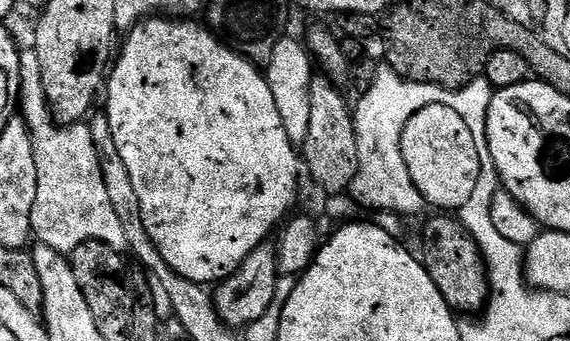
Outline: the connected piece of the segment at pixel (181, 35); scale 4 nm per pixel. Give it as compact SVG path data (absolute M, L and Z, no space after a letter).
M156 16L139 21L129 30L125 34L126 42L123 45L121 42L120 52L109 70L108 80L104 85L104 98L106 97L104 115L112 127L116 151L124 167L128 167L128 176L136 187L136 196L140 198L140 215L144 215L144 227L148 227L152 243L156 243L160 255L164 255L164 263L168 263L172 271L184 275L184 279L210 287L232 276L244 263L244 259L252 255L254 248L263 244L269 238L266 236L270 232L273 234L291 216L290 208L298 197L300 157L296 147L288 139L288 131L284 131L284 123L280 123L280 111L276 111L276 99L272 99L272 87L268 87L263 70L241 57L225 41L215 37L205 24L197 25L198 23L194 19Z

